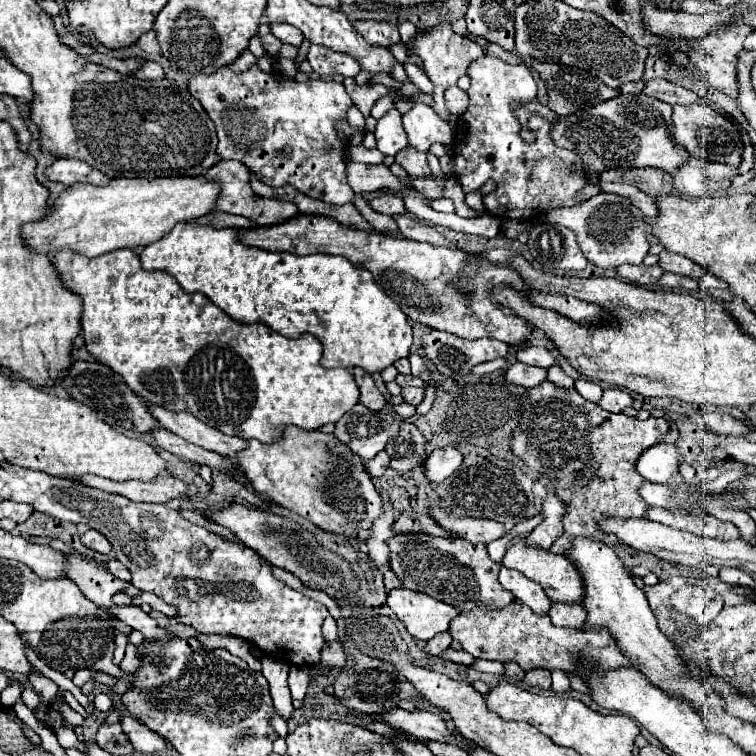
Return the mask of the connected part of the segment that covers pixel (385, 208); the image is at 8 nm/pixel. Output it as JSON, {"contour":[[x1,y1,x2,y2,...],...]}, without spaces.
{"contour":[[381,194,381,196,373,198,369,202,369,206,375,212,381,212,381,214,403,214,405,212,403,198,401,196,395,196,395,194]]}

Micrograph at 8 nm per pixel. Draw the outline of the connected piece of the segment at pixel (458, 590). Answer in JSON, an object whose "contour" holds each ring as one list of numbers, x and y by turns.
{"contour":[[395,534,387,540,389,546,389,566,395,576,403,582,405,588,423,592,431,598,437,598,445,604,451,604,459,610,469,610,475,606,491,606,503,608,515,596,505,590,497,576,501,564,493,562,487,556,485,544,471,544,461,538,439,538,429,534]]}

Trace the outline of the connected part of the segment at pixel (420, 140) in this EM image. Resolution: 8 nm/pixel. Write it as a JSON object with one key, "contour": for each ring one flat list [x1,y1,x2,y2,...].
{"contour":[[415,104,407,114,403,114,403,128,409,136,409,144,423,152,427,152,435,142,445,146,453,144,451,126,437,118,429,104]]}

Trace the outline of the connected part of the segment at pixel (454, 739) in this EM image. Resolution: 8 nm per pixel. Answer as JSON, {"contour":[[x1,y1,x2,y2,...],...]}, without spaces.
{"contour":[[395,708,387,714,381,714,381,720,385,720,389,726,401,728,407,734,413,734,421,740,435,740,435,742,443,742,443,744,455,744,461,750,479,748,475,742,463,738,461,734,453,736,453,732,447,730,445,720,439,714,433,714,433,712,425,712,425,710,405,712,401,708]]}

